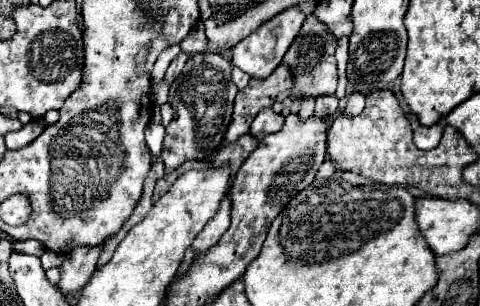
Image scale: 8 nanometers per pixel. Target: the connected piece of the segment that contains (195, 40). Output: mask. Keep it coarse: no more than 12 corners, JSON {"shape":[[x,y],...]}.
{"shape":[[204,23],[180,43],[184,53],[203,52],[208,46]]}

